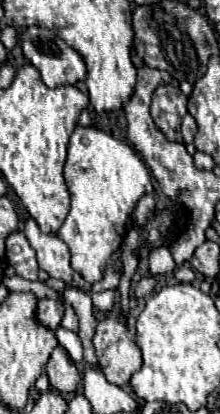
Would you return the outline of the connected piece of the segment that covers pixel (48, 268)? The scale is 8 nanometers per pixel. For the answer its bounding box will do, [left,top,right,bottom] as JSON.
[24,218,74,282]

